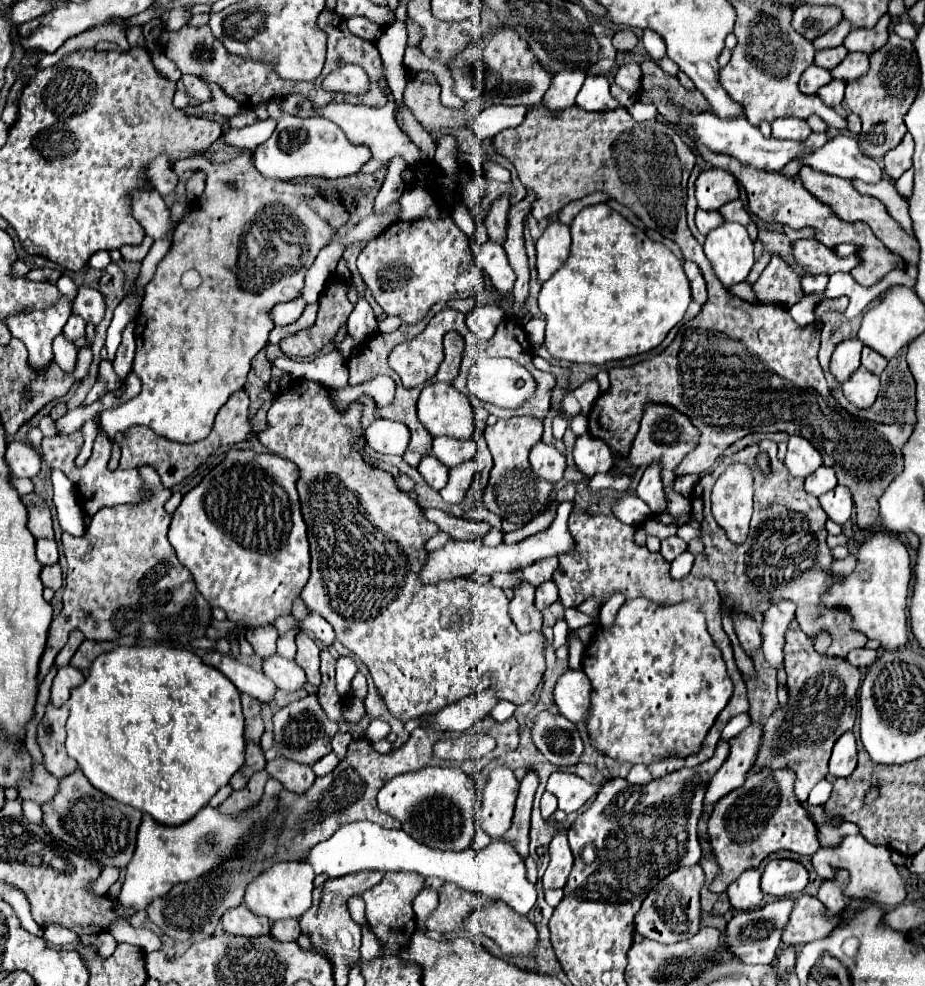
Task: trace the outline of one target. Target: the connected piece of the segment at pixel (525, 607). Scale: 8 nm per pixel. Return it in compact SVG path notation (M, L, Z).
M520 583L514 587L514 597L510 599L508 613L520 633L542 631L542 615L534 607L534 587Z

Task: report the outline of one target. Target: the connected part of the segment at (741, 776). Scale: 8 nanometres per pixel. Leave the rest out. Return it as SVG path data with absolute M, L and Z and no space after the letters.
M750 719L750 725L730 739L730 755L710 781L704 799L706 805L716 803L718 799L722 799L724 795L728 795L746 781L752 763L756 761L760 735L762 735L762 723Z

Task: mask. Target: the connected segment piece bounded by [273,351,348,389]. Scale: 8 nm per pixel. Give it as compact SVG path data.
M330 351L320 359L310 362L297 362L289 357L278 357L273 365L290 373L295 379L312 379L326 389L340 389L348 385L346 361L338 351Z

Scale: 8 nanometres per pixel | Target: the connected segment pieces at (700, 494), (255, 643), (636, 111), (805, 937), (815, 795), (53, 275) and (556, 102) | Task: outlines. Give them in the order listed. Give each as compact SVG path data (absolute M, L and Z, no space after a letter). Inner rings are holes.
M766 439L758 445L750 445L732 457L724 457L716 469L708 475L704 475L694 491L692 491L692 519L698 519L702 525L702 541L704 551L696 555L692 575L696 577L708 577L714 583L718 583L720 595L726 599L726 605L730 609L742 609L744 613L754 615L756 611L764 611L770 607L770 599L792 599L800 605L800 629L806 629L806 633L820 633L828 631L832 637L832 645L826 649L826 655L846 657L850 649L864 647L868 639L860 637L856 631L852 631L852 619L844 615L844 611L824 611L820 607L820 595L826 591L832 577L828 575L828 567L832 563L830 549L826 545L826 515L820 507L818 499L804 491L804 481L790 477L788 469L782 461L776 457L776 443ZM758 453L766 453L770 459L770 473L762 473L756 465ZM730 463L750 463L754 469L756 479L756 493L754 493L754 513L750 521L750 533L748 543L742 547L736 547L734 543L728 543L728 537L724 531L720 531L720 525L712 519L710 513L710 493L714 487L714 481L720 477L720 473Z
M260 627L260 629L250 629L246 633L246 639L254 647L254 653L260 657L270 657L276 653L276 639L278 633L272 627Z
M634 103L634 105L628 109L628 113L630 113L630 115L632 115L636 121L654 119L654 117L658 115L658 111L656 111L656 109L652 109L652 107L644 105L644 103Z
M796 895L794 909L790 919L782 931L782 943L786 945L802 945L806 941L822 939L836 923L840 923L846 915L838 919L826 919L824 905L812 895Z
M822 779L812 788L807 801L810 805L824 805L831 792L832 784L827 779Z
M32 269L32 271L26 275L26 279L28 279L28 281L48 281L48 283L56 283L60 275L62 275L62 273L60 273L58 269Z
M582 69L562 71L562 73L554 75L550 91L544 95L544 103L552 111L560 111L560 109L574 105L574 99L578 95L584 79L586 79L586 73Z

